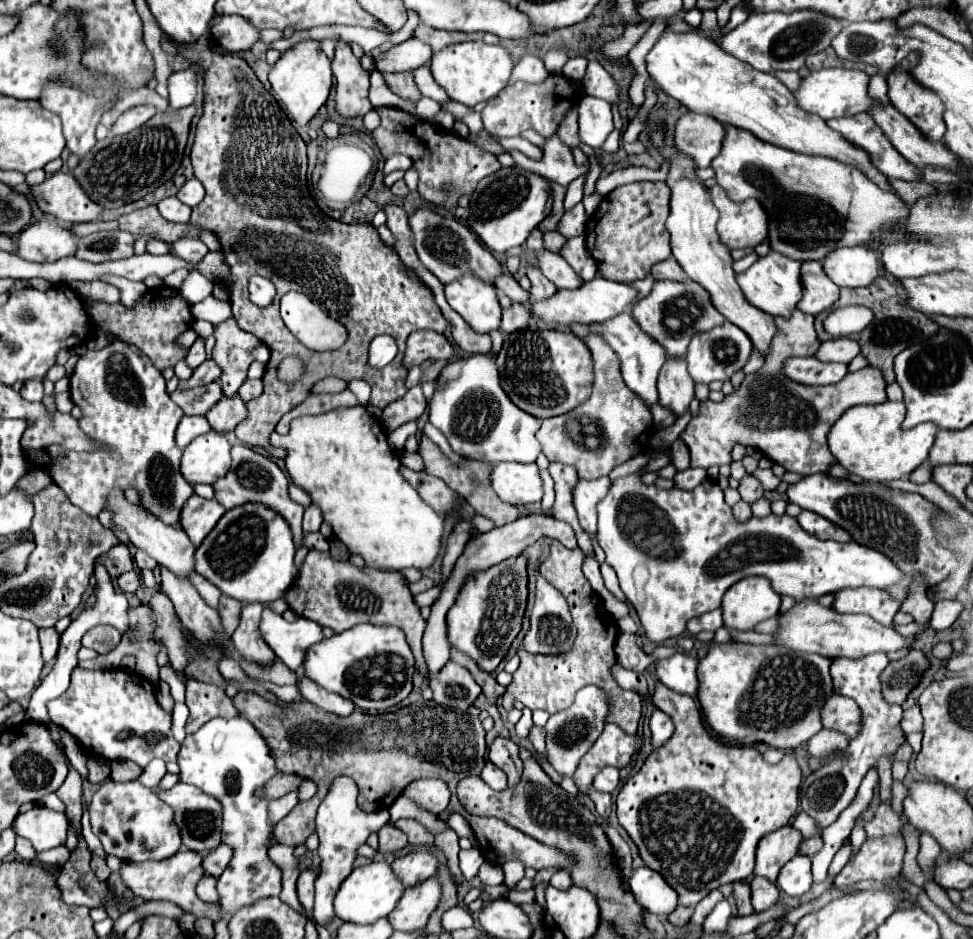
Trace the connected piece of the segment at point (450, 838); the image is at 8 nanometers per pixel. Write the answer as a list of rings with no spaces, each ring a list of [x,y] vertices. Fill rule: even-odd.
[[[448,830],[446,834],[438,834],[436,842],[434,842],[446,856],[446,866],[450,870],[450,876],[456,880],[456,884],[462,882],[462,872],[458,868],[458,852],[460,852],[460,846],[458,846],[458,836],[454,830]]]

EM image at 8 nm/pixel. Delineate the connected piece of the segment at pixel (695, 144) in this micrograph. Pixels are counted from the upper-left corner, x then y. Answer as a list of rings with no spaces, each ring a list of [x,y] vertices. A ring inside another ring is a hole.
[[[684,114],[674,132],[674,146],[696,160],[698,168],[710,166],[710,162],[720,154],[724,138],[724,126],[712,116]]]

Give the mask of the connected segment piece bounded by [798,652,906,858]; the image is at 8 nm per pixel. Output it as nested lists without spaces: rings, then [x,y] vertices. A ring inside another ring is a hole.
[[[876,652],[876,654],[868,654],[864,658],[858,660],[848,660],[848,658],[836,658],[830,666],[830,676],[834,682],[834,690],[842,696],[850,696],[858,702],[858,706],[862,708],[864,720],[862,720],[862,732],[848,744],[846,752],[838,758],[832,760],[828,766],[812,772],[800,788],[800,806],[802,810],[814,818],[818,834],[812,838],[804,838],[798,846],[798,854],[802,856],[814,856],[822,850],[824,842],[822,842],[822,830],[826,826],[830,826],[844,808],[848,808],[848,804],[854,800],[856,790],[862,782],[862,778],[866,776],[866,772],[884,756],[884,754],[894,754],[904,742],[904,732],[900,728],[900,718],[902,718],[902,706],[894,706],[884,702],[882,698],[882,688],[880,688],[880,672],[886,668],[890,660],[886,658],[884,652]]]

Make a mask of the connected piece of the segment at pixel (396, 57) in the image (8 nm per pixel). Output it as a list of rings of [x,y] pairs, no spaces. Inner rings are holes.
[[[410,38],[398,46],[392,46],[388,52],[374,56],[374,64],[378,72],[410,72],[432,58],[432,48],[416,38]]]

